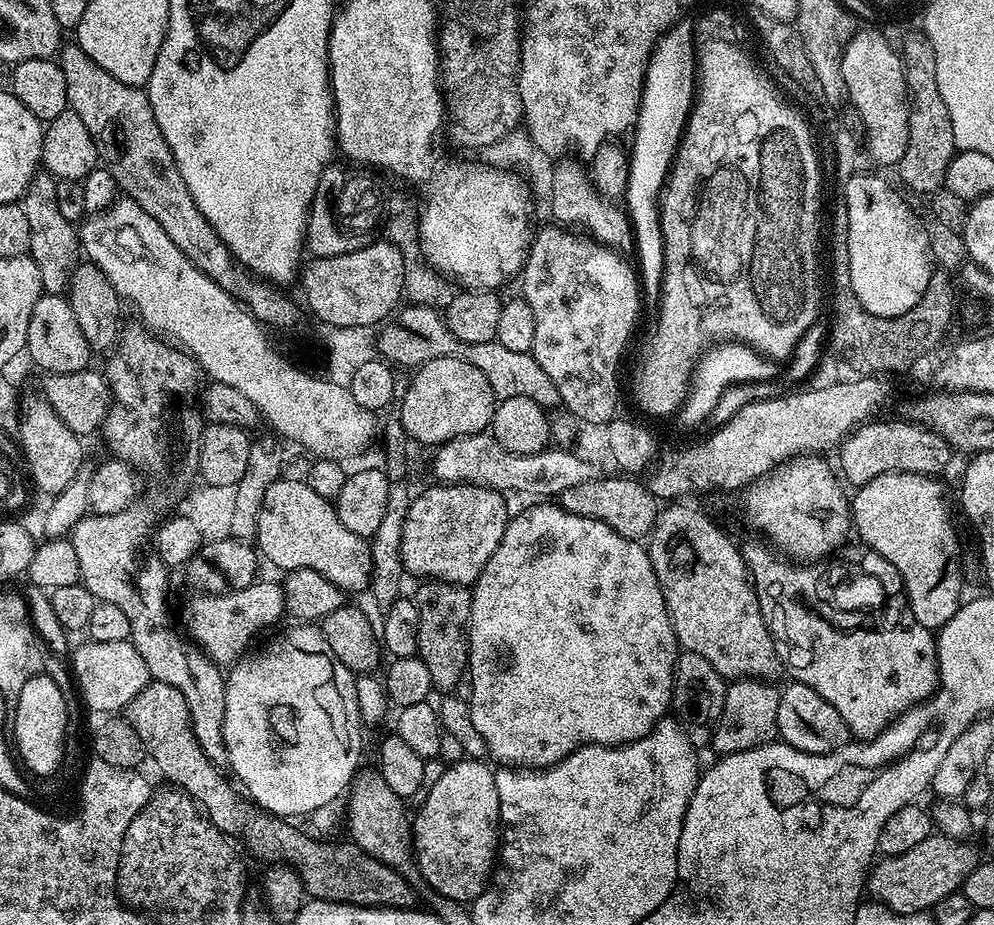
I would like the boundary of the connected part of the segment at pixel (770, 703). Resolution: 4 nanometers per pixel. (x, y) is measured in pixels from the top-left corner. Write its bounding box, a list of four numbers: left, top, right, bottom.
[712,680,781,757]

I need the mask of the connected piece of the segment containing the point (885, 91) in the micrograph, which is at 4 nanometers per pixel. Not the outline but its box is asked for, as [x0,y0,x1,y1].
[841,30,908,165]

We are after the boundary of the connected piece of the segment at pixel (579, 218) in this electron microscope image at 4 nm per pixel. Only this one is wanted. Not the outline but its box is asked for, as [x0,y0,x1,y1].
[551,162,634,254]

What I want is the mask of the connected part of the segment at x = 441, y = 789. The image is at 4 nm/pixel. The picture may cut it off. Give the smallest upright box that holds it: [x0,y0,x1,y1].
[410,759,502,905]

